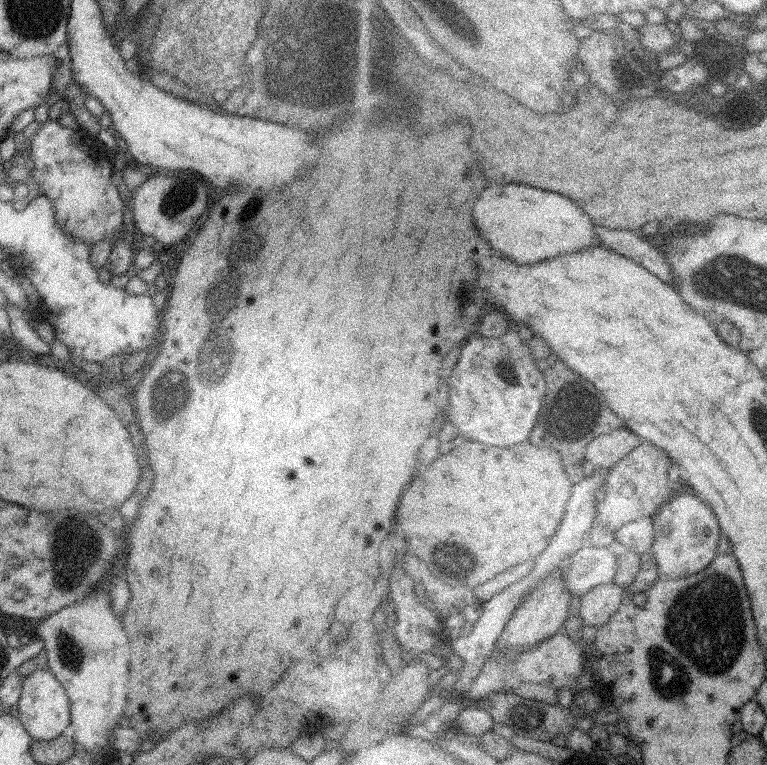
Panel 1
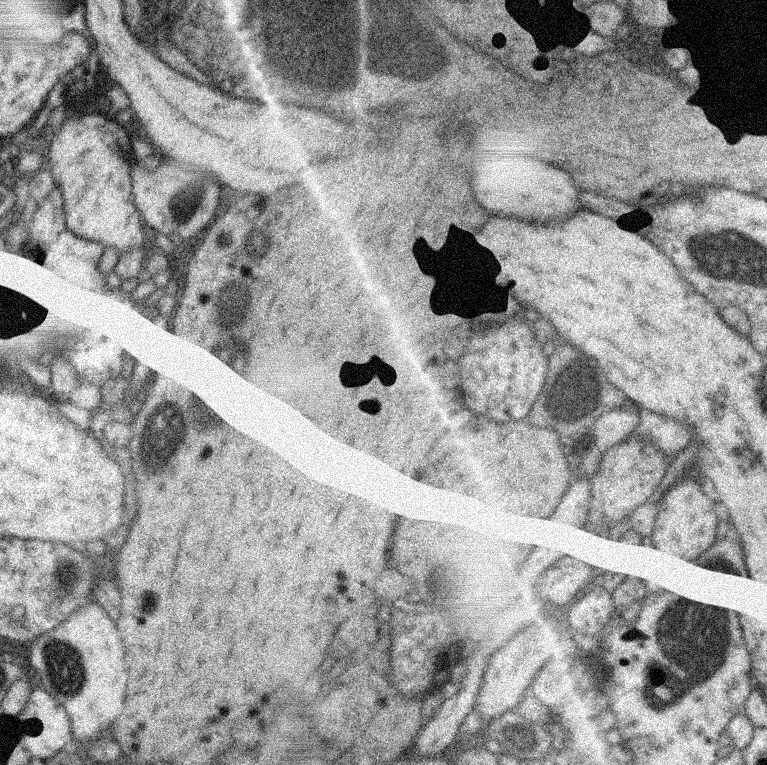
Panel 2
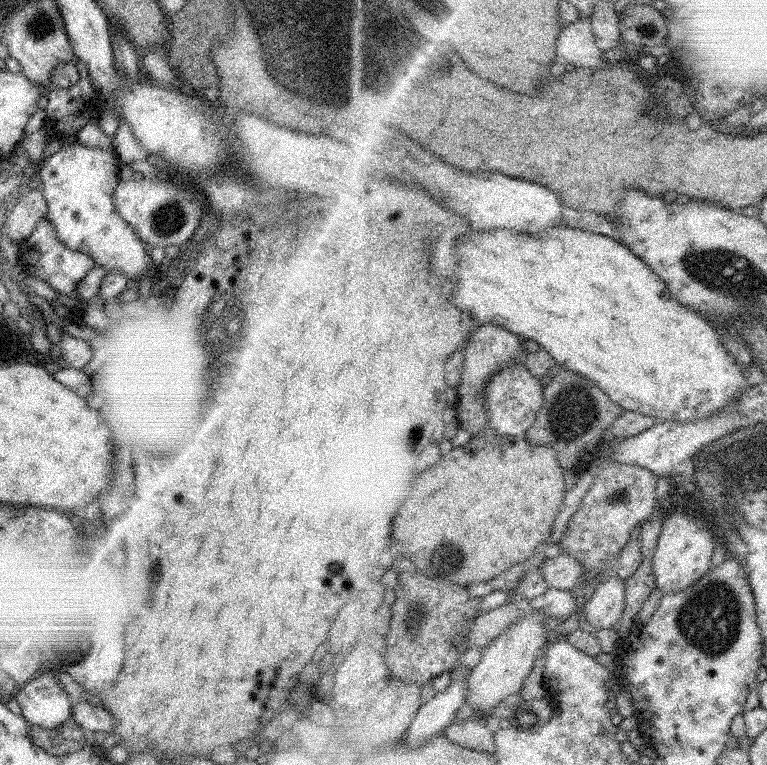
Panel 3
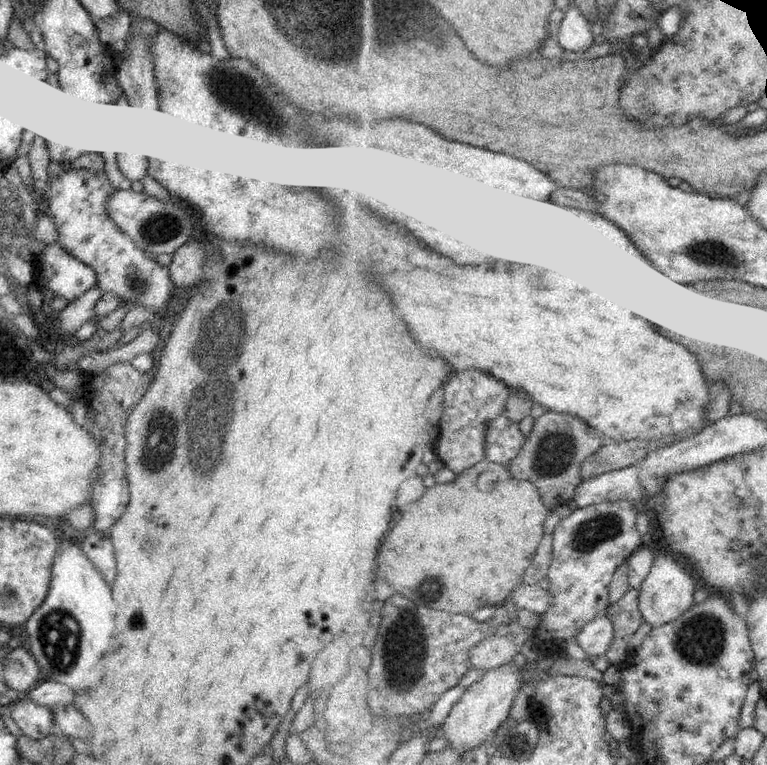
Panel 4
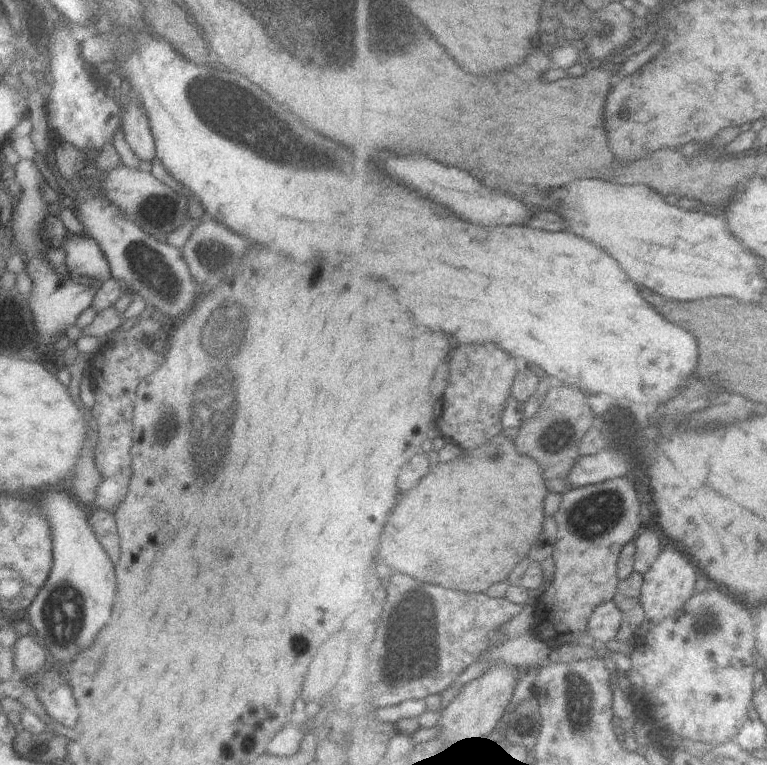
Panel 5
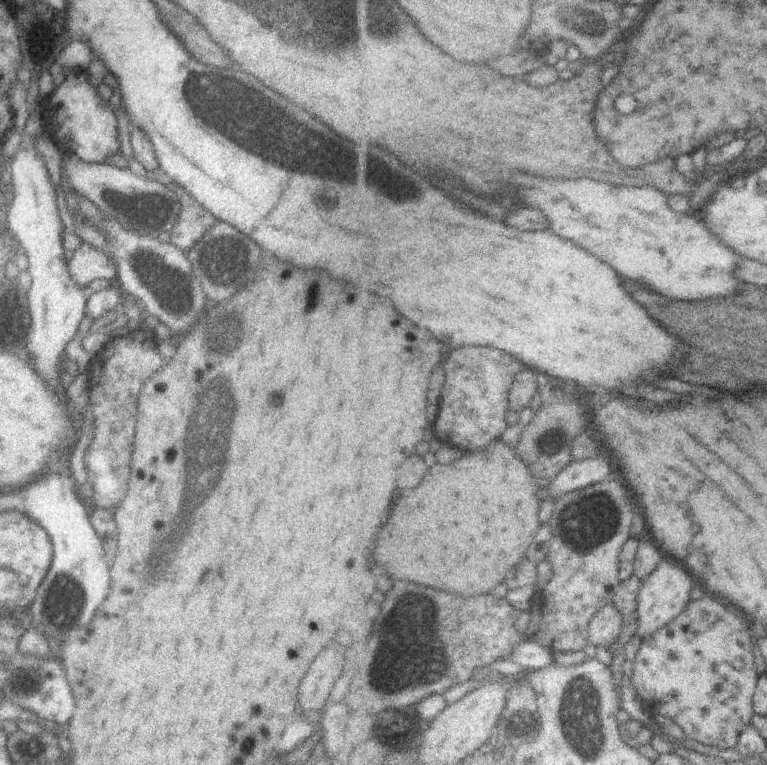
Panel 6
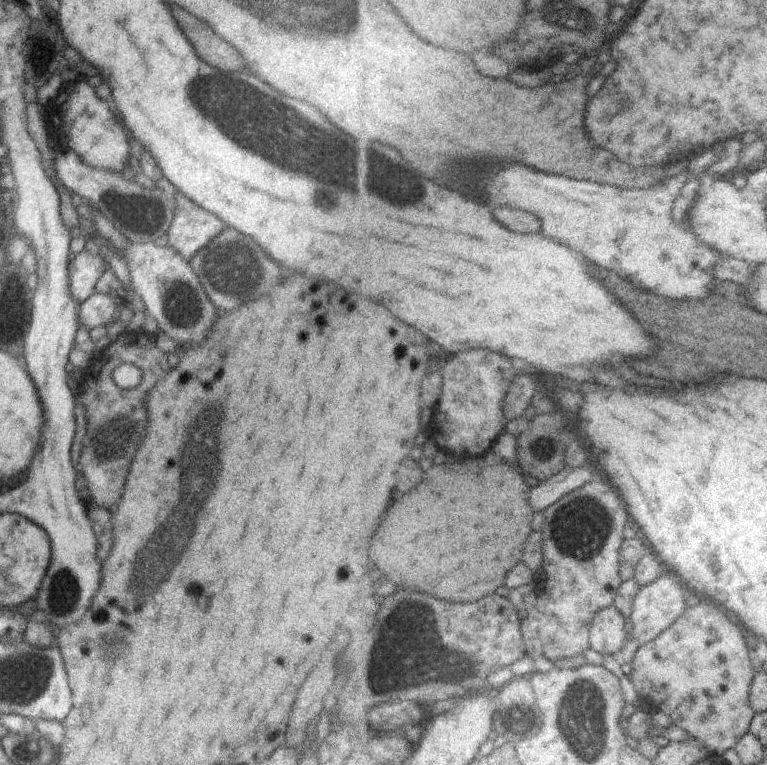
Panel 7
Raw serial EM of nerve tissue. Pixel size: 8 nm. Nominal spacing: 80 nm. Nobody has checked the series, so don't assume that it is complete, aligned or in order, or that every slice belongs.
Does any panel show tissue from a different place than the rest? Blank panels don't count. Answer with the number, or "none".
none

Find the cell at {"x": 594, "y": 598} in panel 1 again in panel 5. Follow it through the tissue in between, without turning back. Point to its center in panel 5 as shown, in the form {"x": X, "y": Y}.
{"x": 607, "y": 621}

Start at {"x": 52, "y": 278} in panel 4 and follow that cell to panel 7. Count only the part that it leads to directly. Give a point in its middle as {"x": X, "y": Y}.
{"x": 84, "y": 270}

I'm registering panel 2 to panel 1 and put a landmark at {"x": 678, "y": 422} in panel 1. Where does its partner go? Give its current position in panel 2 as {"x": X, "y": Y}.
{"x": 680, "y": 400}

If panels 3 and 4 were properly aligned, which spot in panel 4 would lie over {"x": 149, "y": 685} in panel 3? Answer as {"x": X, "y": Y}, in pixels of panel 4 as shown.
{"x": 142, "y": 699}

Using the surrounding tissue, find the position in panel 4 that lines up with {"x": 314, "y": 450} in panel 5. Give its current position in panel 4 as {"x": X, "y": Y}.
{"x": 307, "y": 470}

